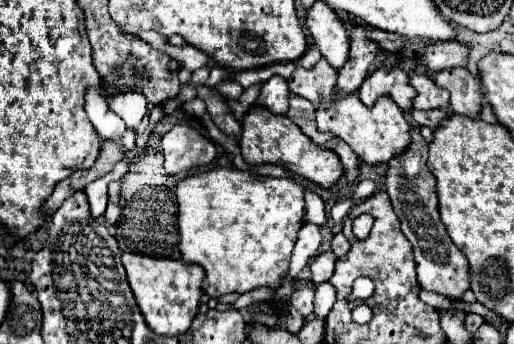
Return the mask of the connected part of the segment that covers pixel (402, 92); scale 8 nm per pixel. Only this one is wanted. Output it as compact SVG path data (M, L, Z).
M383 66L365 78L359 88L359 98L363 104L373 106L375 100L383 94L391 96L399 104L399 108L407 112L411 110L411 98L415 98L415 88L411 88L405 70L401 70L399 66Z

